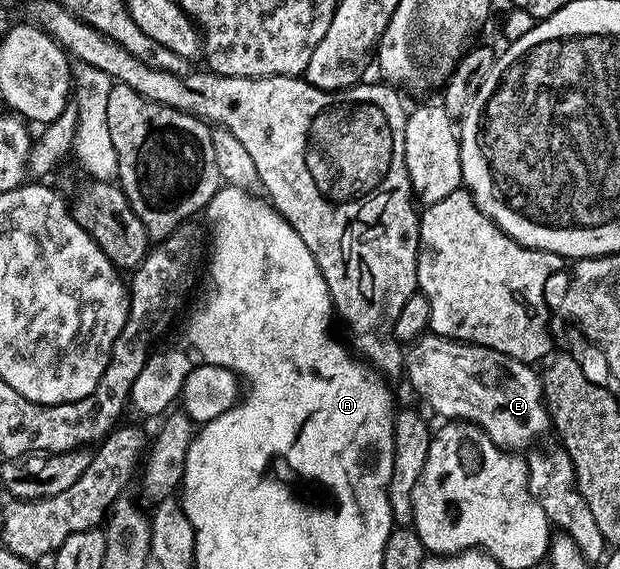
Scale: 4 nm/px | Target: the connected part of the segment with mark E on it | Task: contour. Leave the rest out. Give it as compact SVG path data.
M429 332L408 347L404 373L407 378L409 374L409 382L417 389L418 396L435 413L442 414L442 419L471 422L484 434L491 436L496 446L504 446L514 452L525 452L536 443L533 442L536 438L543 437L551 430L549 409L545 407L545 391L541 389L538 371L533 370L536 369L532 365L508 358L498 350L458 342Z

